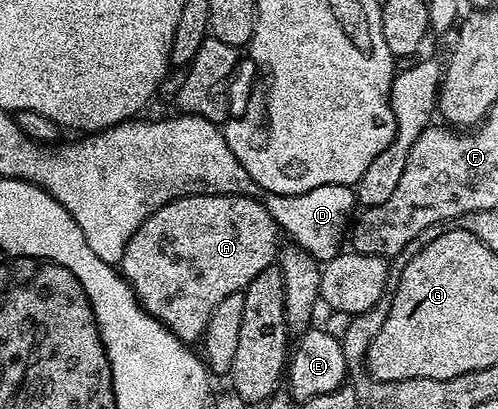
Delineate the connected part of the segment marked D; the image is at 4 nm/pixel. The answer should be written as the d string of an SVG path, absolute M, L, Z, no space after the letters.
M346 184L317 186L301 195L279 195L266 192L261 199L274 219L276 227L286 237L288 235L292 243L305 249L320 262L332 260L333 257L339 255L342 247L340 244L342 240L344 243L346 232L354 217L353 210L357 208L354 189Z

